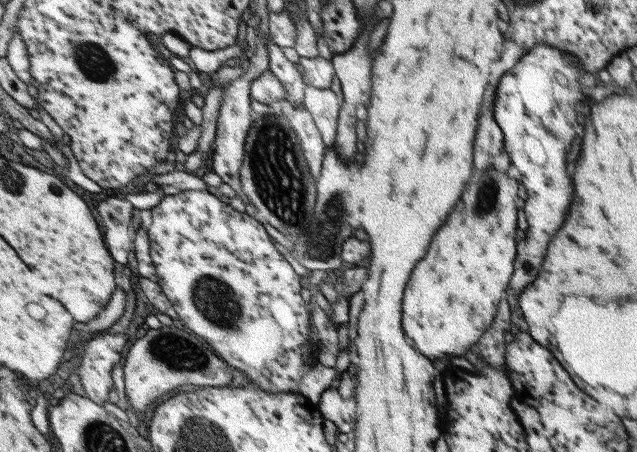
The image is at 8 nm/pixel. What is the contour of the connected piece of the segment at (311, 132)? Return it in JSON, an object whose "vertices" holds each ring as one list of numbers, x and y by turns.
{"vertices":[[281,99,279,102,286,110,285,116,289,120,291,128,295,131,297,137,299,137,299,143,301,143,303,156,305,157,311,176,318,179,321,176,322,161,326,150,313,116,303,103,290,109,291,105,286,99]]}

